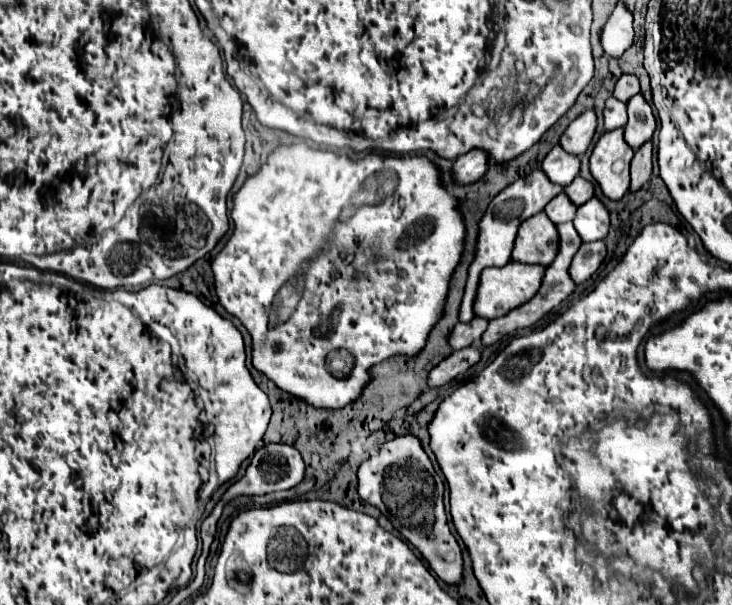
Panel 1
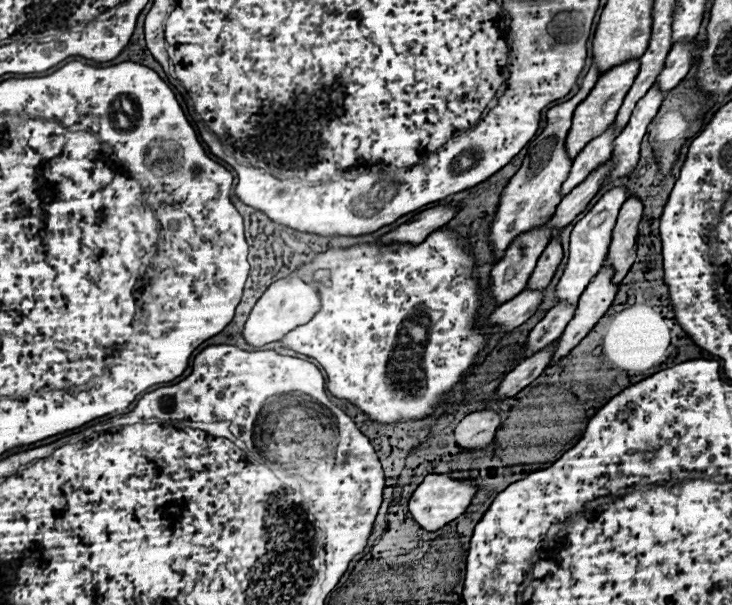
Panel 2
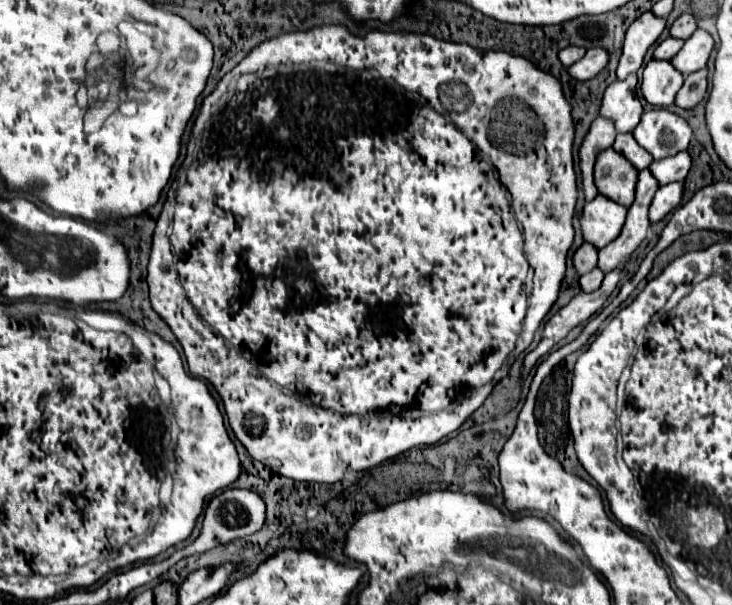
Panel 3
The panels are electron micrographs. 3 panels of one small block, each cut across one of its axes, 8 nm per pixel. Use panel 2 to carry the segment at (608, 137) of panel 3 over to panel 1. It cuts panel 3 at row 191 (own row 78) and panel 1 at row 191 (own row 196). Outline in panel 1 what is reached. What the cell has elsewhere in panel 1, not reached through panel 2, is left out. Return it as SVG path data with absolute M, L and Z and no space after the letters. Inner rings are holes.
M532 170L528 176L518 178L516 182L512 182L510 186L506 186L498 196L494 196L494 200L488 204L484 216L478 222L478 238L476 238L476 252L474 252L474 260L468 266L468 280L466 280L466 288L464 288L464 298L460 304L460 314L458 320L460 322L470 322L474 318L472 314L472 306L474 306L474 296L476 296L476 288L478 288L478 278L480 272L488 266L504 266L510 262L510 254L514 248L514 240L516 240L516 232L518 226L544 210L544 206L558 196L558 192L562 192L562 186L552 184L546 174L542 170Z

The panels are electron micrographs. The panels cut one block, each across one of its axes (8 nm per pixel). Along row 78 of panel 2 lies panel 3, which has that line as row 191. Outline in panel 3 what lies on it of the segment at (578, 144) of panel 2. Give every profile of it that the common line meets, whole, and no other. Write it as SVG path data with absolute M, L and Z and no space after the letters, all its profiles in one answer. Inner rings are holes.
M612 148L604 150L596 158L594 166L594 184L598 192L622 206L630 206L634 200L634 184L638 172L630 168L622 156L618 156Z

